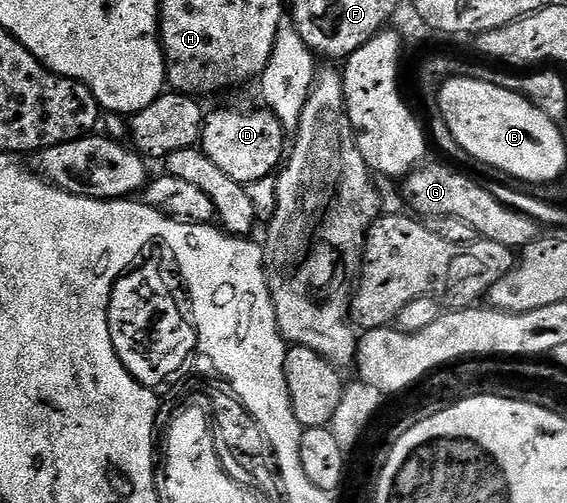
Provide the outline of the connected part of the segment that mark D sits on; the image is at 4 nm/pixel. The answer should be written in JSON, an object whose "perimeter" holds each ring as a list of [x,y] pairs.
{"perimeter":[[[265,107],[257,108],[214,109],[211,113],[209,110],[205,114],[202,123],[200,147],[204,151],[204,155],[208,155],[208,159],[212,159],[212,163],[216,163],[216,167],[220,167],[220,171],[224,171],[224,175],[236,179],[236,183],[245,186],[252,184],[256,180],[269,178],[283,164],[284,150],[288,145],[287,134],[284,132],[284,128],[276,115]]]}

